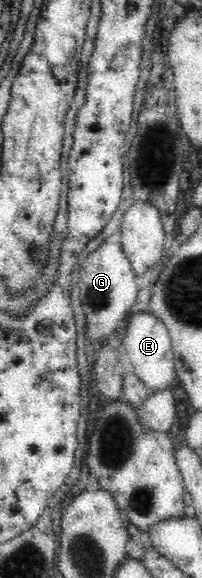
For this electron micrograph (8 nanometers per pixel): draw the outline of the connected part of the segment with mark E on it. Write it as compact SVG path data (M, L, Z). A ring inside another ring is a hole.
M149 311L132 313L126 327L126 337L122 340L122 350L127 352L137 375L145 389L150 393L166 391L176 379L175 357L167 327Z

